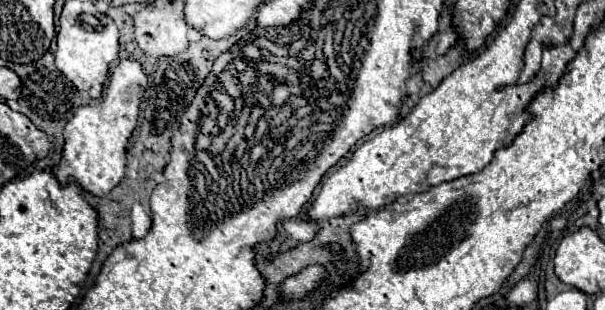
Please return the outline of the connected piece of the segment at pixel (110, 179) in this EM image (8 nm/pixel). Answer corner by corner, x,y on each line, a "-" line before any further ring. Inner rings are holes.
121,58
121,62
111,72
109,86
101,102
95,106
81,106
63,128
63,160
55,172
61,184
73,176
83,190
89,190
95,196
105,196
123,180
127,168
127,142
137,126
139,104
145,88
147,74
141,62
135,58

